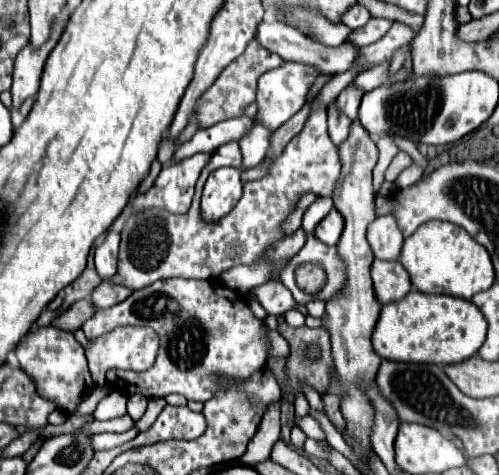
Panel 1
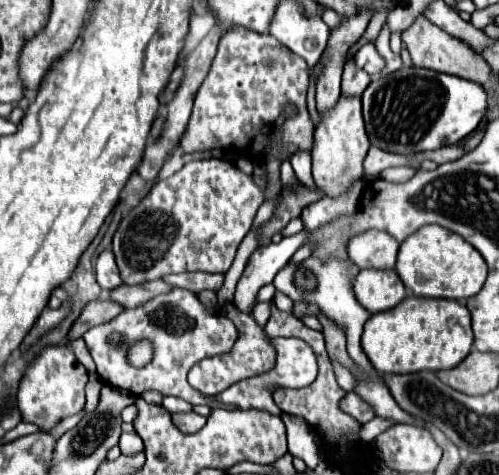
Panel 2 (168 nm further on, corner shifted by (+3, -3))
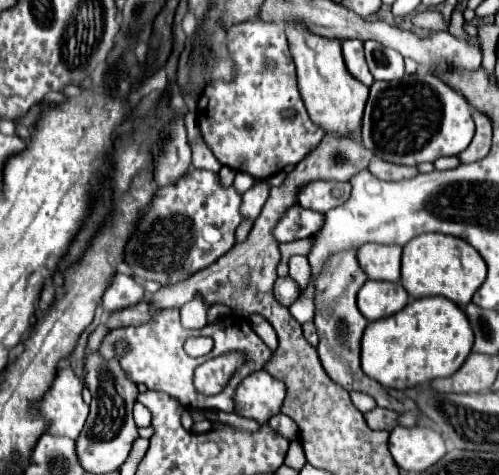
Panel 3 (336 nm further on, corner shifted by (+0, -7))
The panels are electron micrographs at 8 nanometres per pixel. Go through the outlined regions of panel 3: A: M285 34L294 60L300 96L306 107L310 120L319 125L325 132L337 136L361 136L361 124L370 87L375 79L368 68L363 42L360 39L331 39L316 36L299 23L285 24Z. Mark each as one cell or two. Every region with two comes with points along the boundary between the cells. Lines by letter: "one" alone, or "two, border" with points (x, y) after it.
A: two, border (341, 41), (340, 48), (345, 67), (353, 76), (369, 88)

